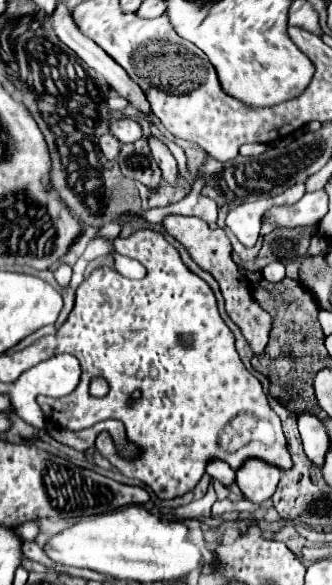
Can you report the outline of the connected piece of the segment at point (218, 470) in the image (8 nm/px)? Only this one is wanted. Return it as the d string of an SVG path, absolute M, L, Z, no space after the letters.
M213 460L207 464L207 474L213 478L213 480L219 480L221 484L225 486L231 486L235 482L235 472L229 468L227 462L221 462L221 460Z

